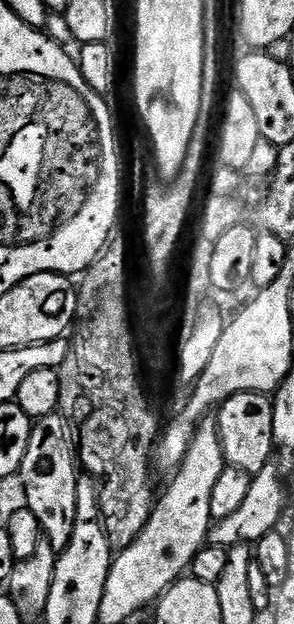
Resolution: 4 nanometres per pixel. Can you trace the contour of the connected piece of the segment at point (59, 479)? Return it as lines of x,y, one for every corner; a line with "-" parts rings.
57,411
45,417
35,418
30,435
30,447
26,447
26,459
18,474
18,482
24,488
23,504
40,521
40,532
49,550
65,549
74,535
76,504
78,503
78,429
68,421
63,412

